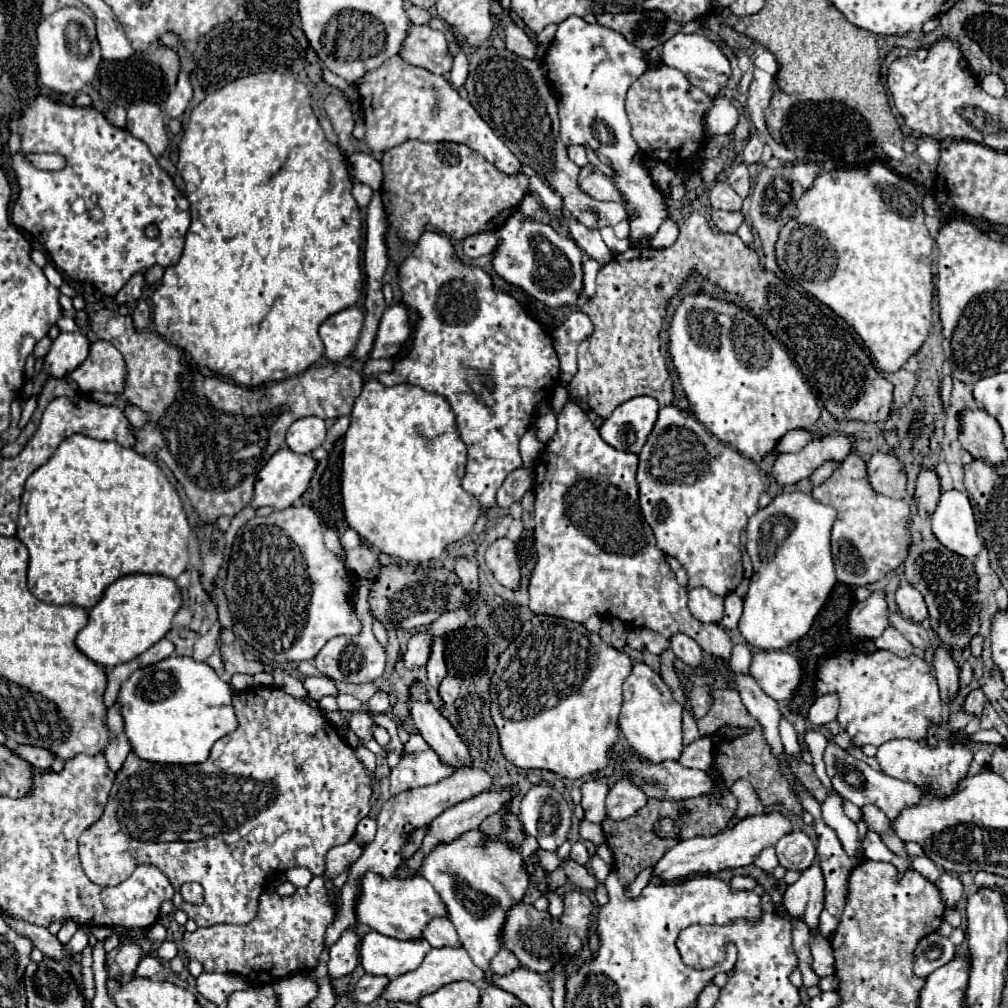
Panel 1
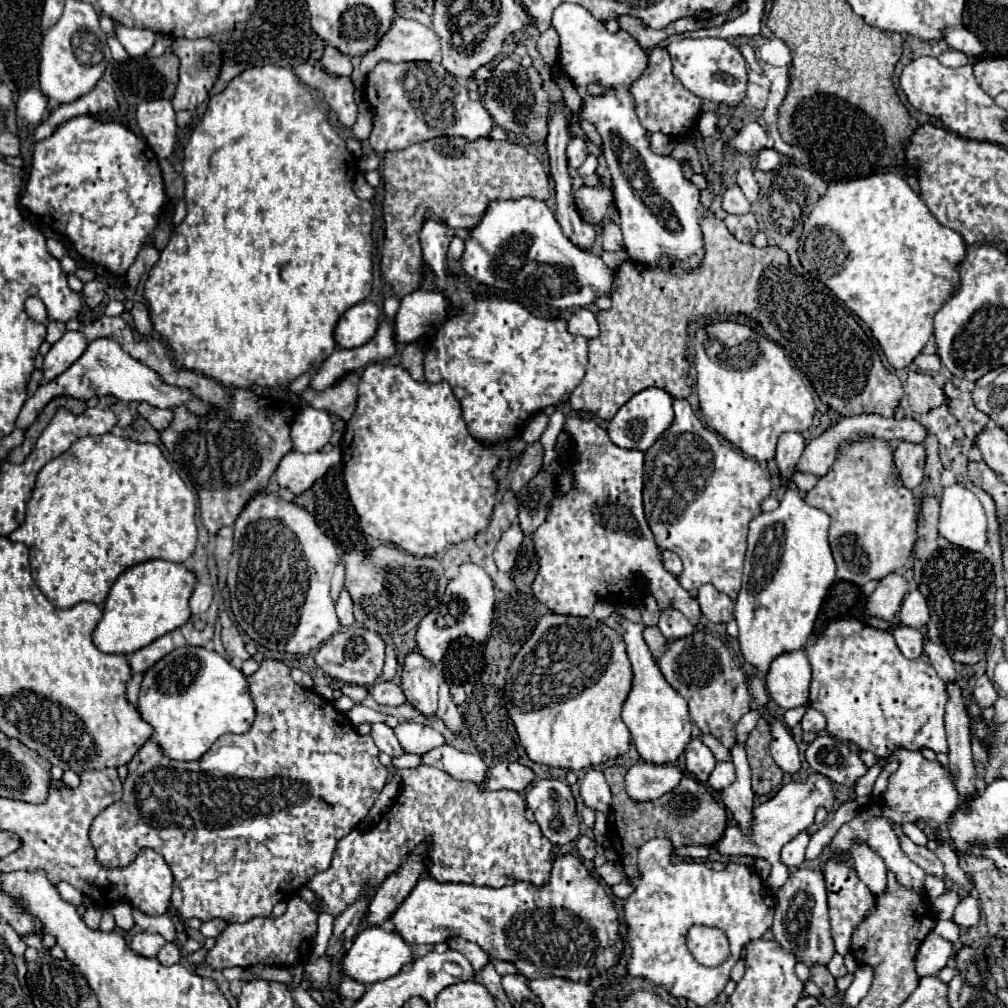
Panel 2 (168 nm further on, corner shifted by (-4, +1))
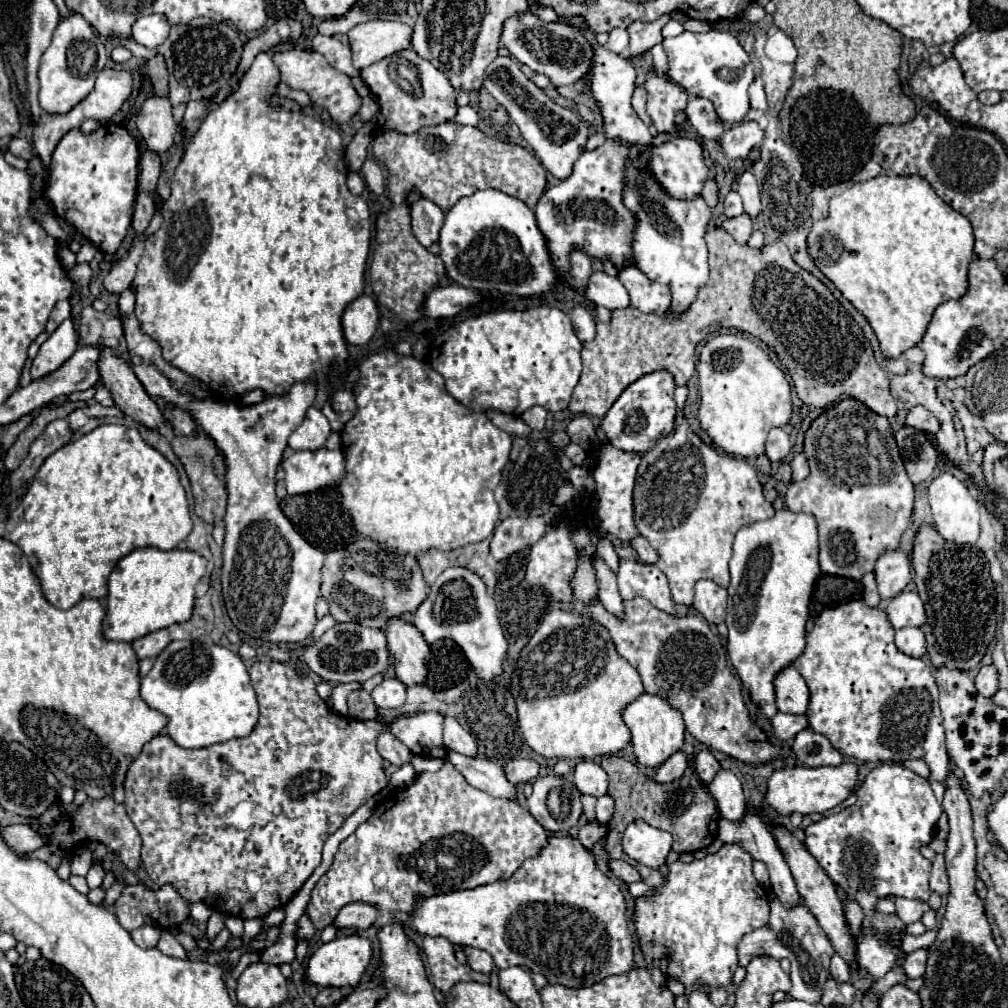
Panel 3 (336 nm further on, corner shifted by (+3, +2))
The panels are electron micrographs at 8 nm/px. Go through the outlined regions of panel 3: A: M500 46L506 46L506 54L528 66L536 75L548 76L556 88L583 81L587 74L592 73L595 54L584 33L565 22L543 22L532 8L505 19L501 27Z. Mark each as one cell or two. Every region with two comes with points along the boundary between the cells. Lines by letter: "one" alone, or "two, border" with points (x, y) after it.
A: one

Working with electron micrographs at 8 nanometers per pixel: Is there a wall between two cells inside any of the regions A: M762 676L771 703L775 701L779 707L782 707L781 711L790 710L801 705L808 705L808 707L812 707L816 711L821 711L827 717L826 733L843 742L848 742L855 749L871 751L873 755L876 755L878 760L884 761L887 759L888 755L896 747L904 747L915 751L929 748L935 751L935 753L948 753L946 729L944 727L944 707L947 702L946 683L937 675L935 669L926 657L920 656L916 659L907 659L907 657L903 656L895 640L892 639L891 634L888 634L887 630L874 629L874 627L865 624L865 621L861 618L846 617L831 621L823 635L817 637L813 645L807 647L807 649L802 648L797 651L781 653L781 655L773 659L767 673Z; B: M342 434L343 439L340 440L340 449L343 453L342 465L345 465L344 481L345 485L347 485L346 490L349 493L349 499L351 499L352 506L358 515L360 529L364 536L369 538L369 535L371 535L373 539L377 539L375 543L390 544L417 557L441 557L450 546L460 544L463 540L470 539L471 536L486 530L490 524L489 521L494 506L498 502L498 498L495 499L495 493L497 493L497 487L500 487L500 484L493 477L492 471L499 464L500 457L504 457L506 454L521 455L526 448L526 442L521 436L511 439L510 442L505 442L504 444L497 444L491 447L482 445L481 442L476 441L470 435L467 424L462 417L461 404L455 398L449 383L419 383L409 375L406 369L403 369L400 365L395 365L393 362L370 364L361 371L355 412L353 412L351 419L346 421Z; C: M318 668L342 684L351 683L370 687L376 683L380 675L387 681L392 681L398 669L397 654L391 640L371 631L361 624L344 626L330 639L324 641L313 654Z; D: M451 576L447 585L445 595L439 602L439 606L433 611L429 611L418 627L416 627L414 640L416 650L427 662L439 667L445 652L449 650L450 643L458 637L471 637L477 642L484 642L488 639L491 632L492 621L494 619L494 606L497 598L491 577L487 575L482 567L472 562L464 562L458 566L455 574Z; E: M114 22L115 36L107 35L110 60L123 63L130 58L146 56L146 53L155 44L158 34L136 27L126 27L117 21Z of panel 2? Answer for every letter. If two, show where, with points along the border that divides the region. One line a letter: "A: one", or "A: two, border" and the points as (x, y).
A: two, border (806, 649), (806, 655), (811, 668), (807, 704)
B: one
C: two, border (386, 641), (385, 658), (382, 674)
D: one
E: two, border (114, 37), (122, 47), (130, 57)

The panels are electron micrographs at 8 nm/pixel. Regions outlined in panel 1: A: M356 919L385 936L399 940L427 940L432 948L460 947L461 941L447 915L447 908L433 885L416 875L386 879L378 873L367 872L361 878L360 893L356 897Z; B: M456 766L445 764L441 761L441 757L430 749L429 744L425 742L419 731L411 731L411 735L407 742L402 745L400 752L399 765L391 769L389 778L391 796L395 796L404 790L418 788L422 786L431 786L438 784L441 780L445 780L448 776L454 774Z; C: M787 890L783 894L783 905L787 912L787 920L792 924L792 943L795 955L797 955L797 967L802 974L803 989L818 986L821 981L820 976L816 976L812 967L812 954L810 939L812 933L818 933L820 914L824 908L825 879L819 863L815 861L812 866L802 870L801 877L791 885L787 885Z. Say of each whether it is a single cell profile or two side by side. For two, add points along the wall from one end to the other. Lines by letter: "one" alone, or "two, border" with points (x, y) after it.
A: two, border (447, 917), (436, 916), (423, 929), (422, 938)
B: two, border (429, 749), (412, 752), (400, 757)
C: two, border (787, 916), (790, 915), (800, 919), (811, 933)

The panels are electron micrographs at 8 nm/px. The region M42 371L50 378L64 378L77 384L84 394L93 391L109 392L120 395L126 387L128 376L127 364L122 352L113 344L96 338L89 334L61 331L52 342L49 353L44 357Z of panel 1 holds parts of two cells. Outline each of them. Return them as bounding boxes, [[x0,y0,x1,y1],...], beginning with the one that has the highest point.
[[42,331,91,378],[64,338,127,395]]

